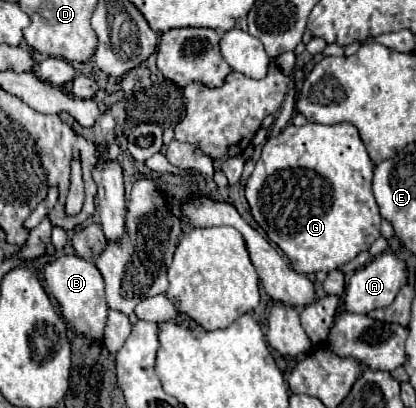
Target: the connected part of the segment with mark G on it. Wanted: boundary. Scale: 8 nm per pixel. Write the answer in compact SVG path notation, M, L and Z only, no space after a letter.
M288 123L280 135L268 137L252 175L246 179L244 193L254 221L266 231L268 239L284 251L294 271L304 275L316 271L328 273L332 269L340 269L358 253L368 251L370 245L380 237L382 217L372 195L372 171L374 165L354 125L306 123L296 127Z

